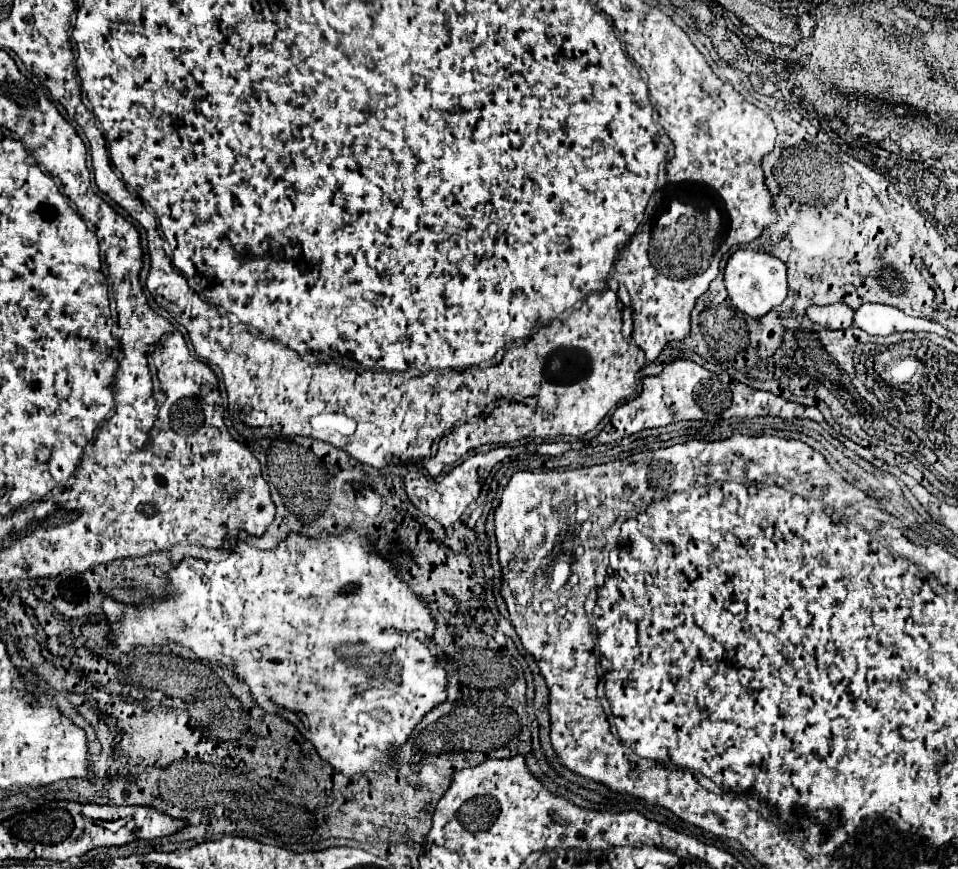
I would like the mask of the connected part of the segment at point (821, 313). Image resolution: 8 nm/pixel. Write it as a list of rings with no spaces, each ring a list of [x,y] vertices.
[[[843,302],[829,306],[809,306],[807,316],[827,330],[845,330],[853,324],[853,310]]]

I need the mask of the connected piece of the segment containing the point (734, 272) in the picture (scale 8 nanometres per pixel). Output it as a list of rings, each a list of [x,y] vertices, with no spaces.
[[[737,250],[731,254],[725,266],[725,286],[733,304],[751,318],[761,318],[775,306],[779,306],[787,296],[787,266],[765,252]]]

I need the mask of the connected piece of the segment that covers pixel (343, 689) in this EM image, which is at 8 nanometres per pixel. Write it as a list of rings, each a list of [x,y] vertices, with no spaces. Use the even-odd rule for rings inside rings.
[[[351,528],[343,530],[341,534],[321,532],[315,538],[305,536],[305,534],[289,532],[287,538],[281,540],[271,550],[249,548],[249,546],[245,546],[245,542],[237,540],[235,548],[231,548],[231,556],[225,562],[217,562],[215,566],[209,564],[209,562],[203,562],[199,558],[187,556],[167,572],[167,592],[165,592],[163,598],[153,598],[151,606],[147,606],[147,604],[129,606],[129,604],[117,602],[115,598],[107,596],[103,600],[103,614],[109,622],[109,632],[107,632],[105,640],[111,648],[117,648],[123,654],[129,654],[137,646],[151,648],[151,646],[161,646],[161,644],[179,644],[179,646],[195,652],[199,658],[209,660],[209,662],[229,670],[231,674],[235,674],[243,684],[247,684],[247,688],[249,688],[249,692],[255,698],[259,708],[263,708],[269,714],[279,714],[289,724],[293,724],[309,742],[313,742],[319,756],[323,760],[327,760],[343,776],[369,774],[369,772],[381,772],[383,774],[383,772],[397,770],[399,748],[409,740],[413,728],[423,720],[423,716],[427,712],[431,712],[435,706],[439,706],[441,702],[445,702],[445,698],[447,698],[445,666],[447,666],[449,658],[441,656],[441,650],[437,650],[437,644],[433,642],[435,622],[431,618],[429,604],[421,596],[417,596],[409,588],[409,584],[405,584],[405,580],[399,578],[397,568],[377,552],[373,538],[361,536]],[[357,644],[363,644],[363,656],[345,654],[347,648],[357,646]]]

